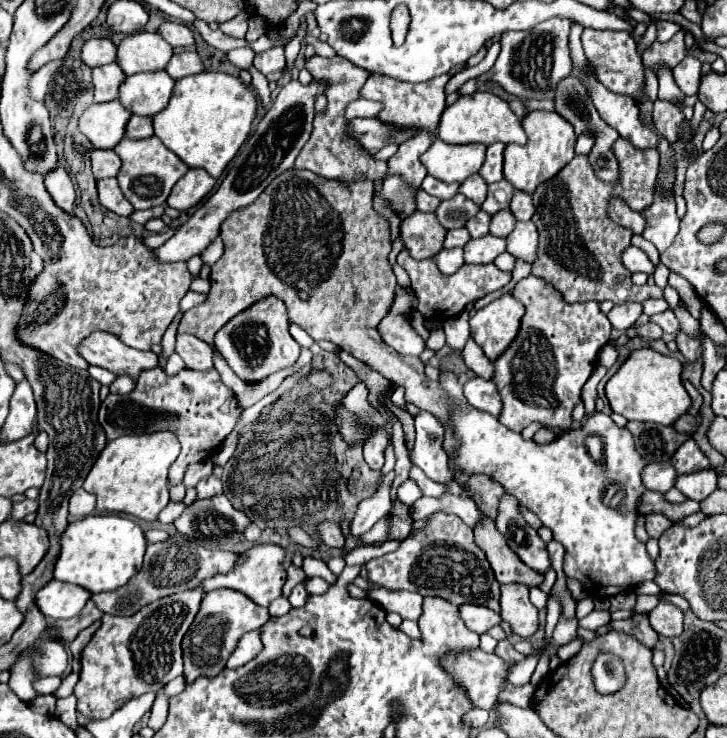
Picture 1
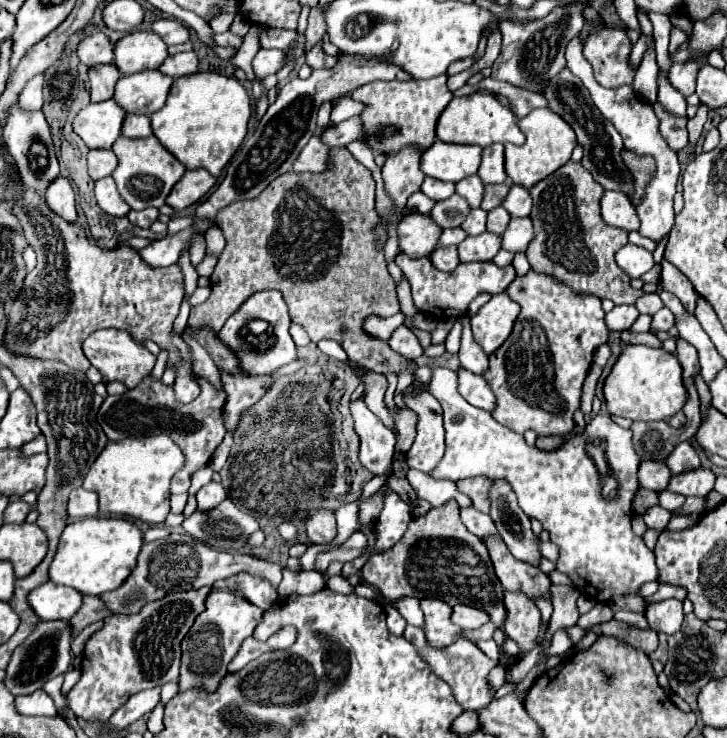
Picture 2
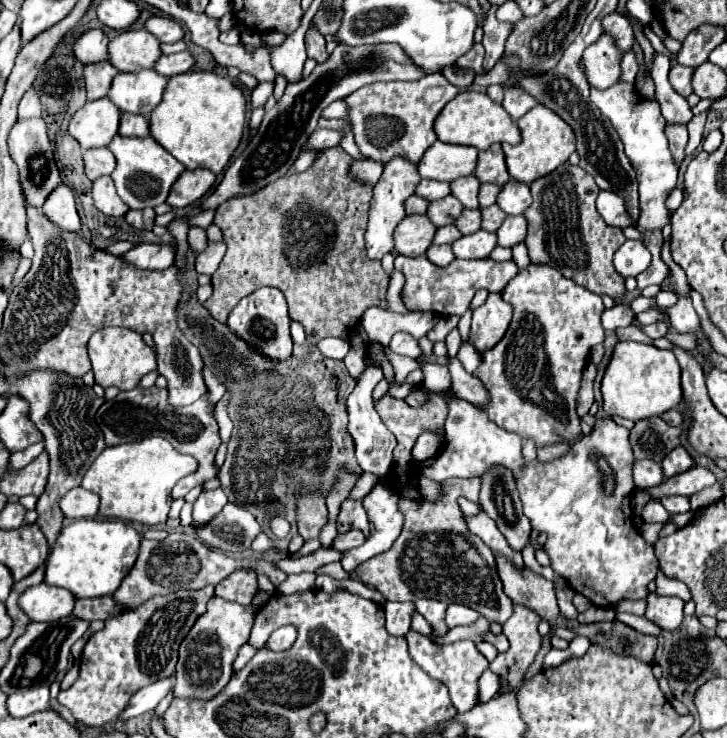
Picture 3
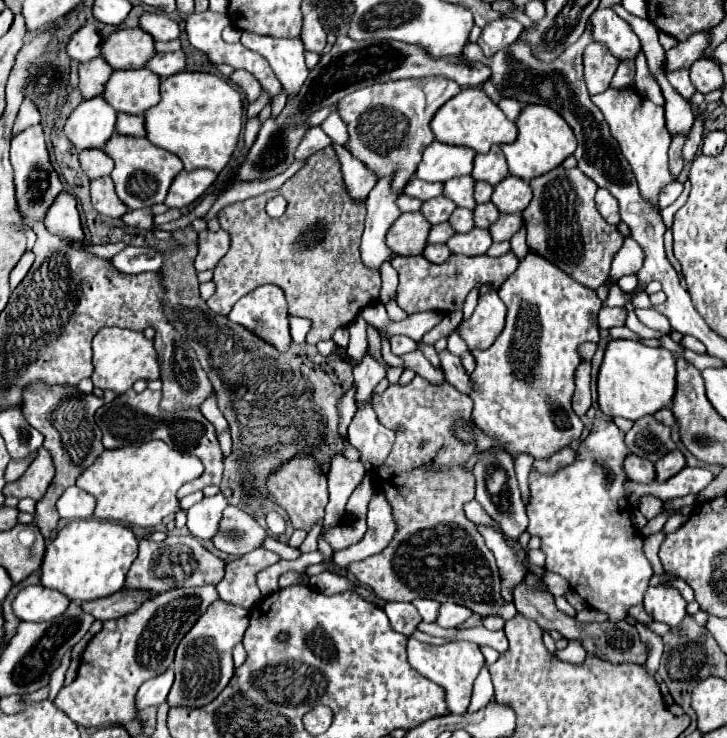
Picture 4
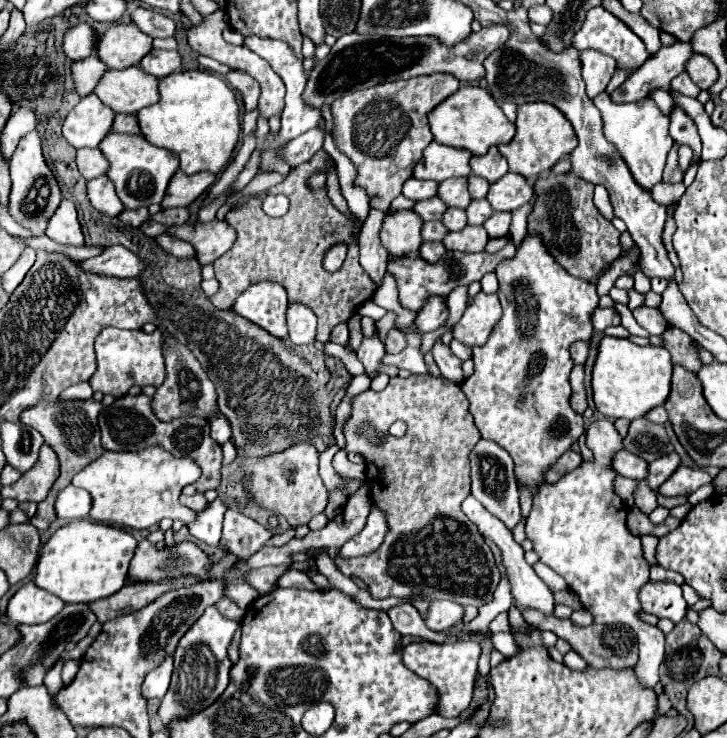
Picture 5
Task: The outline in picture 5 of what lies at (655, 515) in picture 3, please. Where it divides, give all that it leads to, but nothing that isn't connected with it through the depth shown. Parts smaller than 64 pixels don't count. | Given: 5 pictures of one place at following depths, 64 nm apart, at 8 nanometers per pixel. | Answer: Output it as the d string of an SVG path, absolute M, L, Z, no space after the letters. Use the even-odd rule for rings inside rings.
M638 482L638 490L636 490L636 494L634 494L634 500L636 500L636 506L638 506L644 514L650 514L650 512L658 506L656 492L650 490L646 482Z

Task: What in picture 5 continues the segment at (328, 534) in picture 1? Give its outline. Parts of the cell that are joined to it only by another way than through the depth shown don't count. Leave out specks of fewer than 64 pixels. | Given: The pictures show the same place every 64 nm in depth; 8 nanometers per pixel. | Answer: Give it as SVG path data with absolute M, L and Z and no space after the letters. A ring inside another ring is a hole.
M300 442L266 458L244 458L244 472L248 494L252 494L262 508L284 516L292 528L308 524L312 516L324 512L328 504L328 490L318 474L318 452L312 444Z

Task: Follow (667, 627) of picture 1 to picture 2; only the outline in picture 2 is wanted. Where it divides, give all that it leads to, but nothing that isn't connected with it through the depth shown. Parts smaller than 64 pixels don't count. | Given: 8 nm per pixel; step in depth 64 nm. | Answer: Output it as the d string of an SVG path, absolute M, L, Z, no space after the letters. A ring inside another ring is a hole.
M662 600L646 610L646 620L652 630L664 634L676 634L682 624L682 602L680 600Z

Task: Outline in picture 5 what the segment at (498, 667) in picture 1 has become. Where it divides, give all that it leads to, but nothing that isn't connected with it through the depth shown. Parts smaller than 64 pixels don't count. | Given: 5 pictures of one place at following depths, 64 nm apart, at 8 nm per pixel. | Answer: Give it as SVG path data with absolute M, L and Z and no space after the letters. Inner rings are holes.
M446 640L442 644L412 642L404 648L404 664L420 678L426 678L436 686L440 694L436 710L446 718L456 718L470 706L480 654L482 654L482 648L474 640L460 640L460 642Z

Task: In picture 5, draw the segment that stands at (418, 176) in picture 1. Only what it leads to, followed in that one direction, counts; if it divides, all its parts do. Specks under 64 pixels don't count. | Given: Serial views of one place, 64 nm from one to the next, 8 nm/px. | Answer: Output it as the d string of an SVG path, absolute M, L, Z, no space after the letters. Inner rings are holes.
M370 208L368 218L364 220L362 232L360 232L360 264L362 268L372 276L372 280L380 286L382 276L386 272L388 264L388 250L380 244L380 228L384 224L384 216L388 216L390 210L376 210Z

